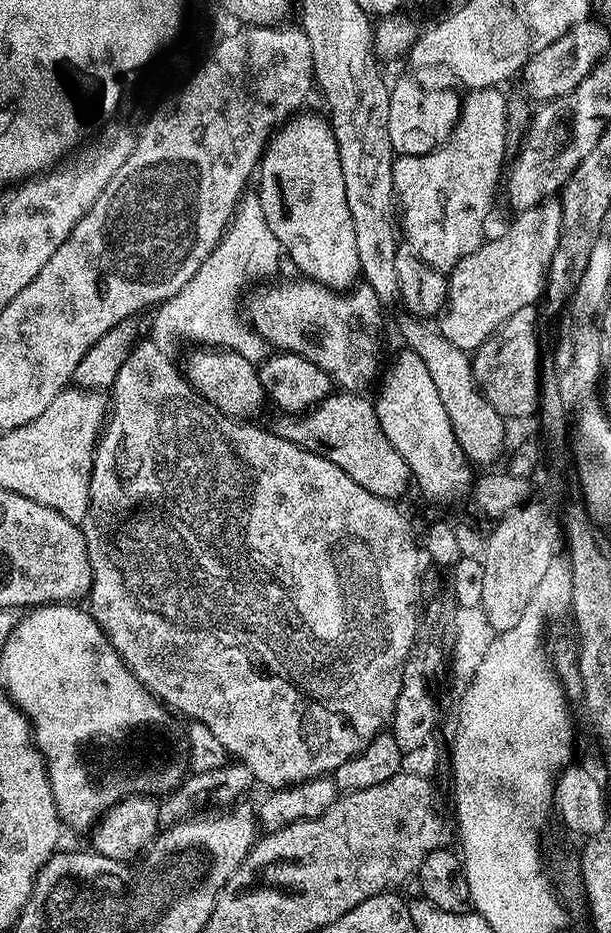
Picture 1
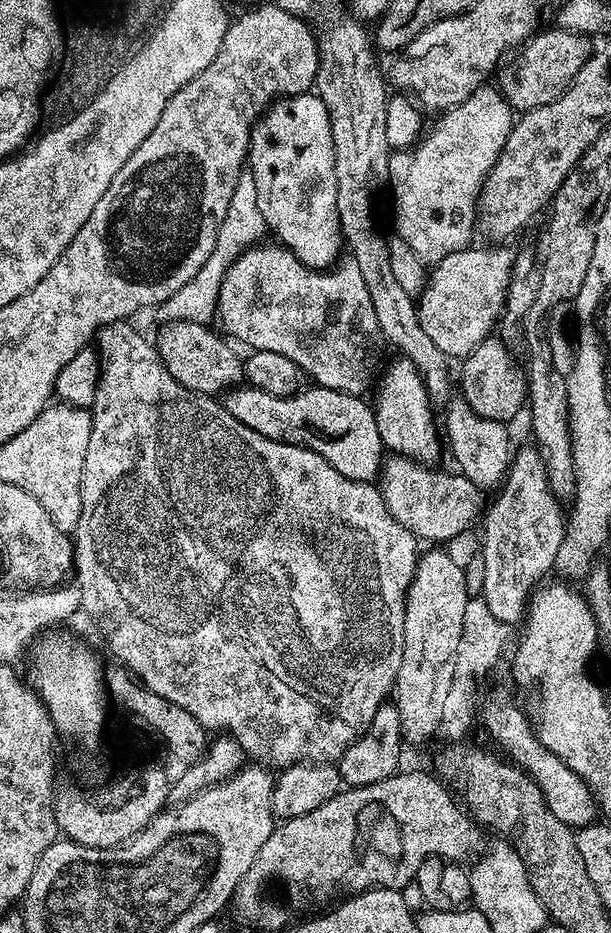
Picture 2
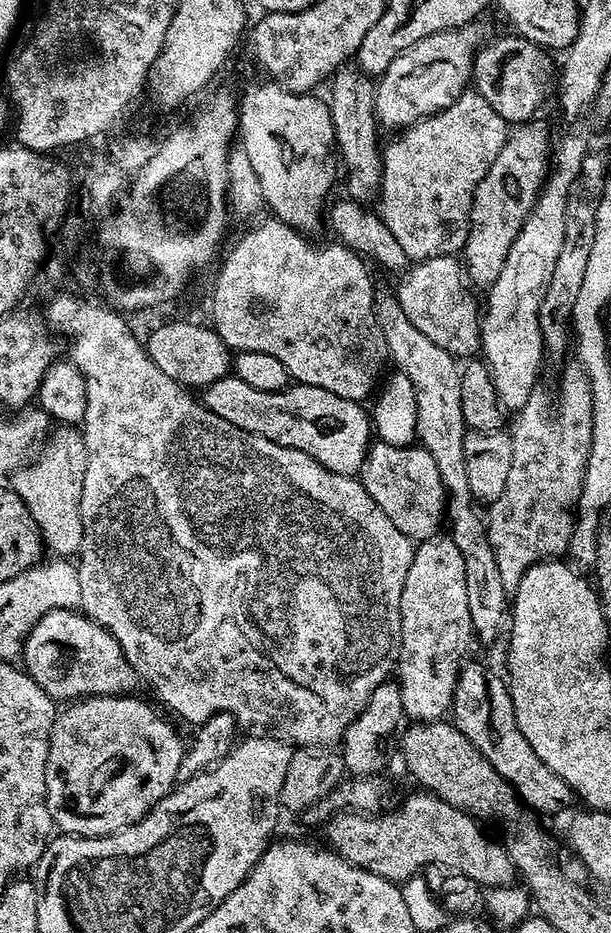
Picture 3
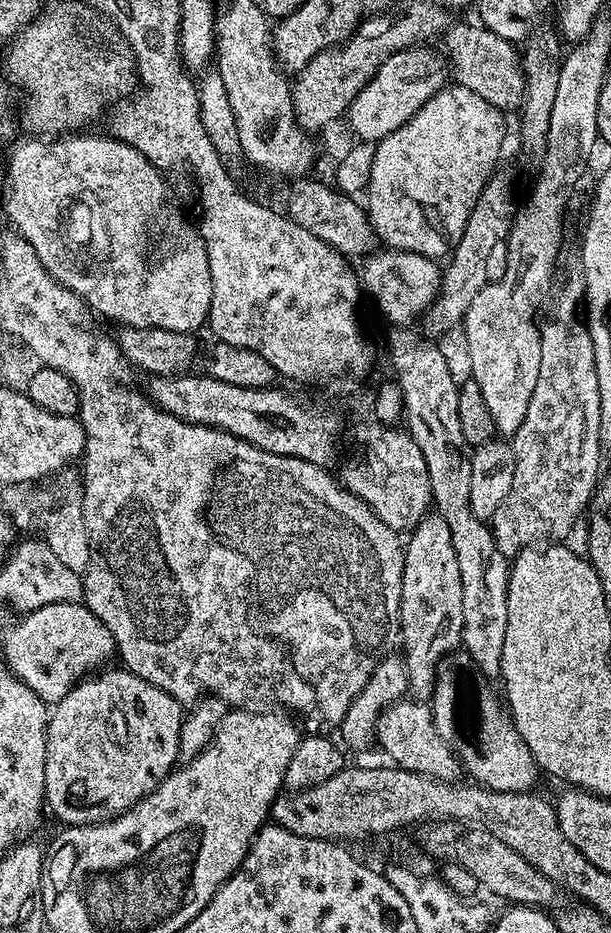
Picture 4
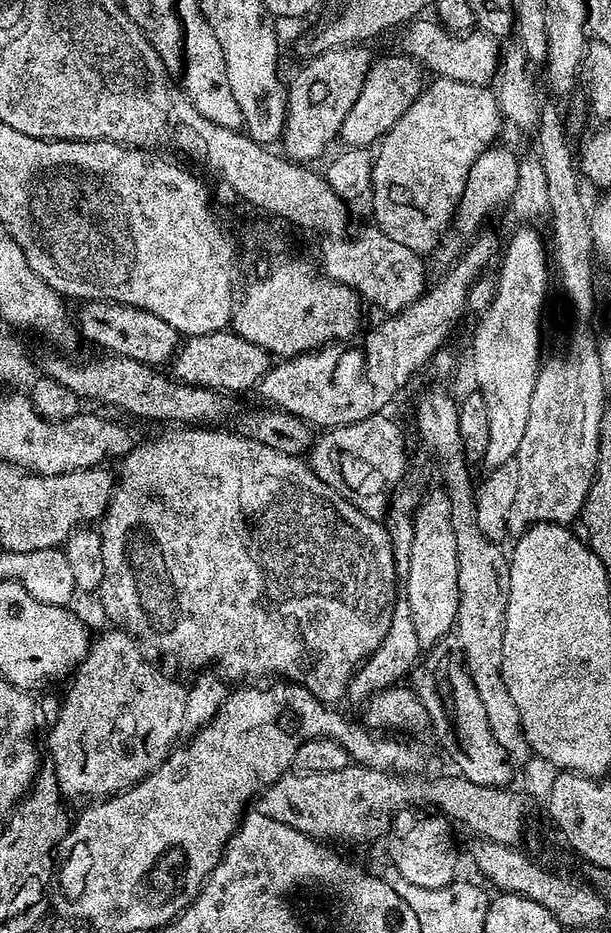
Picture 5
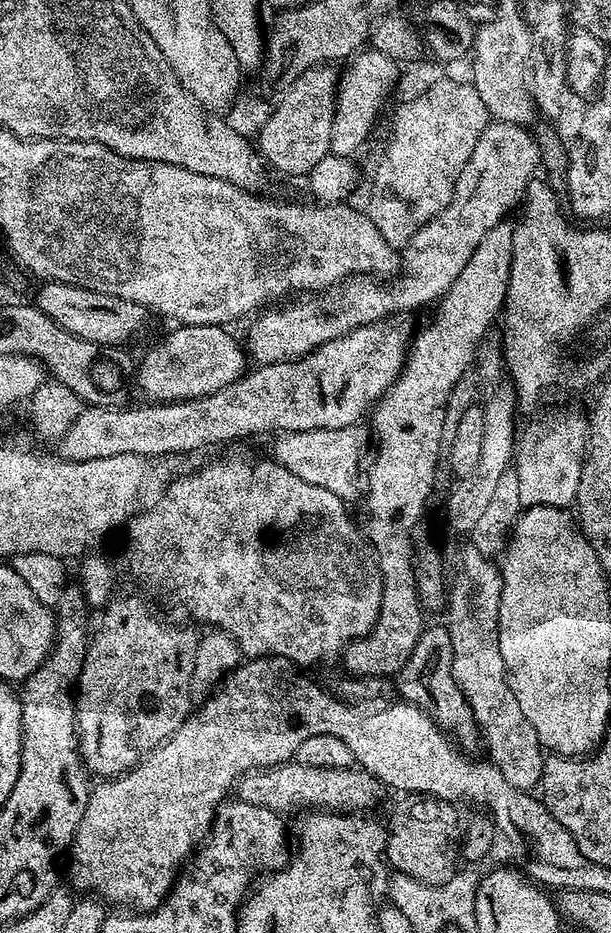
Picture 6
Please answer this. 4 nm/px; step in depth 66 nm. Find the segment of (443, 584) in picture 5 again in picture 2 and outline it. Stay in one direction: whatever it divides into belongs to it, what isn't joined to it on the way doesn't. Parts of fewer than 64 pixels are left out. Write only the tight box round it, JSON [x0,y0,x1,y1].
[393,548,470,744]

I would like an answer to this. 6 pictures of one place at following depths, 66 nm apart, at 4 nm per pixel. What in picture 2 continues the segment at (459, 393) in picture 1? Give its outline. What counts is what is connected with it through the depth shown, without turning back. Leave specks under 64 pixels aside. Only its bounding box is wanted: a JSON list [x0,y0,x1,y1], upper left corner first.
[445,398,514,490]

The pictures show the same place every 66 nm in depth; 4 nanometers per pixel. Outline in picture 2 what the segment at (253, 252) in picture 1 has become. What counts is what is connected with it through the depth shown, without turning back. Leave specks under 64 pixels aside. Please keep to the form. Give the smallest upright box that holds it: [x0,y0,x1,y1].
[158,174,268,324]

